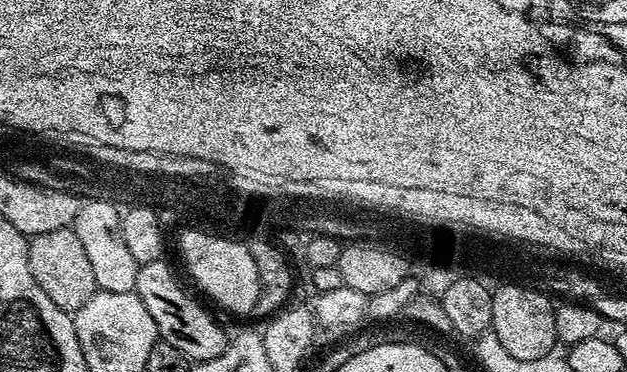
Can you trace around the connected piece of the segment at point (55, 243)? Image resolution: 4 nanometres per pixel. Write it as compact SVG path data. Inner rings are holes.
M71 227L53 229L53 233L41 233L30 236L27 244L27 260L29 273L33 273L33 281L41 289L45 289L45 297L53 301L63 311L74 313L93 297L97 290L93 277L93 265L89 265L89 257Z

